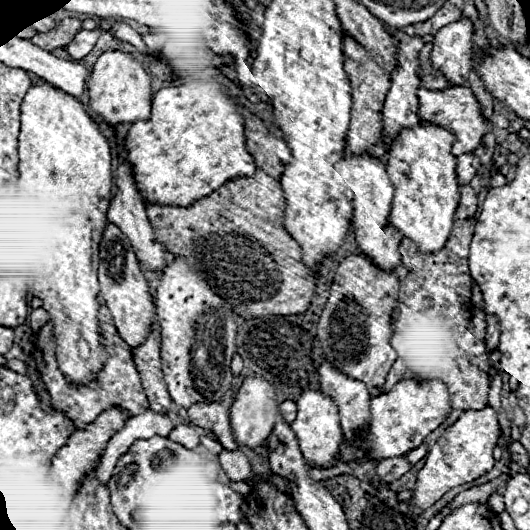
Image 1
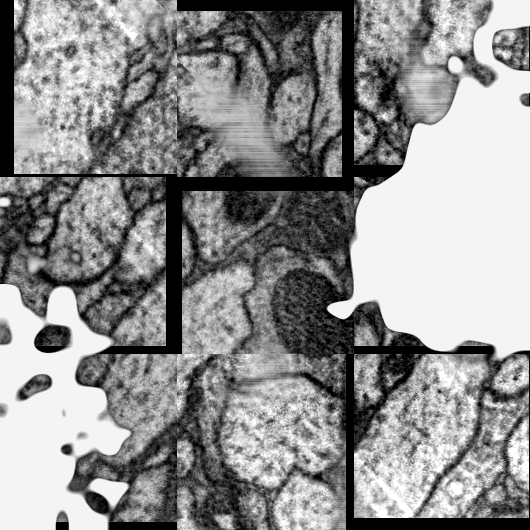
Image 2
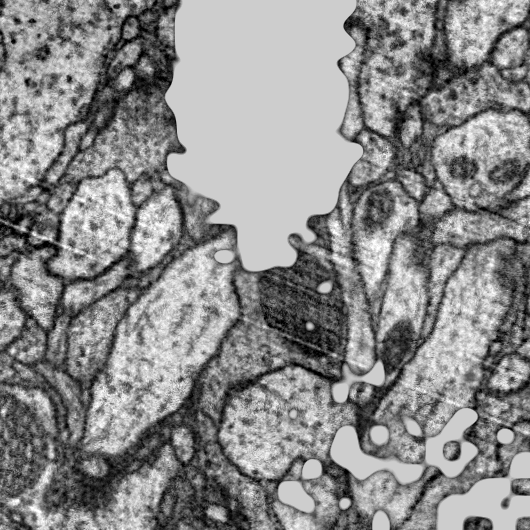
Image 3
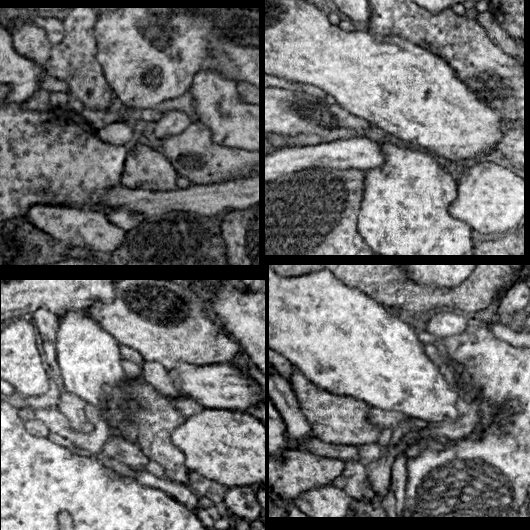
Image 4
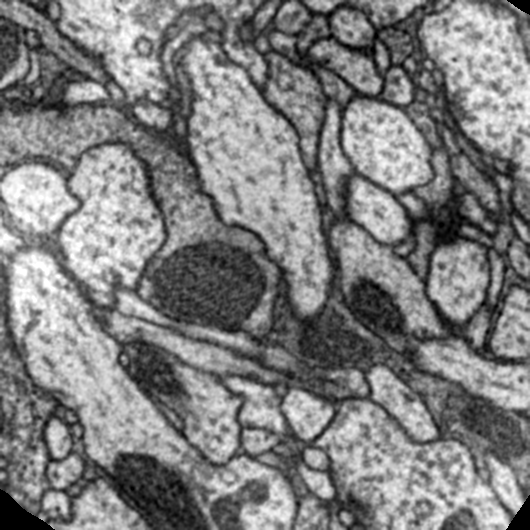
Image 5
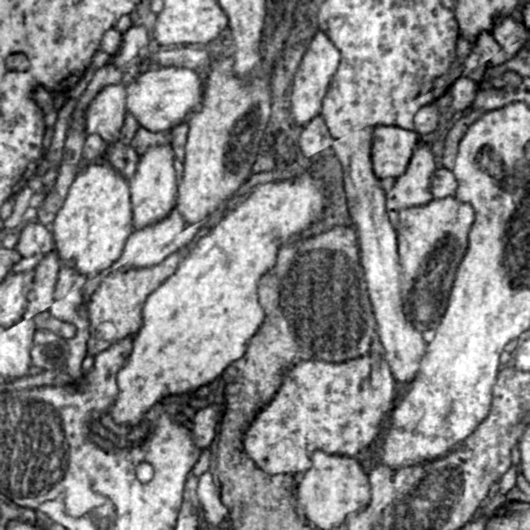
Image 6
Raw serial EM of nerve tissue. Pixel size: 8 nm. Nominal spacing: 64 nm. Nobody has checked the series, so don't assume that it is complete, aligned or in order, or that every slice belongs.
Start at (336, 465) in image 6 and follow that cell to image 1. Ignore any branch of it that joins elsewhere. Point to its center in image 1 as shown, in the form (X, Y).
(118, 90)

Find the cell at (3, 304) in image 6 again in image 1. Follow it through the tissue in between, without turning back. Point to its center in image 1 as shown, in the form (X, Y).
(451, 53)

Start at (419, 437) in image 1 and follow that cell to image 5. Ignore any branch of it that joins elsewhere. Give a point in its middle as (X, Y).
(458, 279)

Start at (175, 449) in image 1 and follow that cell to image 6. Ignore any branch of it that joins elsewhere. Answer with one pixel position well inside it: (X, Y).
(512, 167)

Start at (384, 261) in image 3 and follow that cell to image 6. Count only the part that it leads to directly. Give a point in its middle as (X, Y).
(413, 189)

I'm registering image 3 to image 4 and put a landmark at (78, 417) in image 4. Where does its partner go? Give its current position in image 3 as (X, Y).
(136, 72)

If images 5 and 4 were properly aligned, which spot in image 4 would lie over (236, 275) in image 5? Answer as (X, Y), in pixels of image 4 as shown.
(279, 230)

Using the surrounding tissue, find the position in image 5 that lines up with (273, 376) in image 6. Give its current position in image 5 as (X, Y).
(164, 204)

